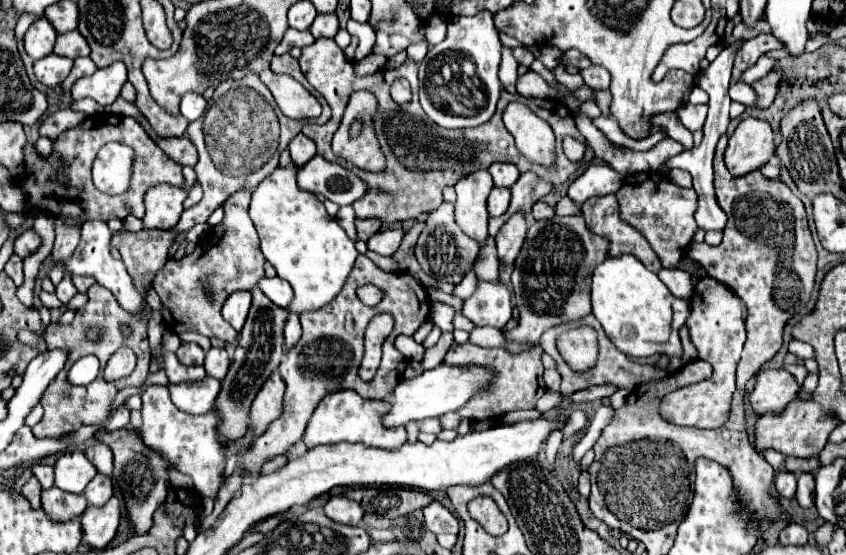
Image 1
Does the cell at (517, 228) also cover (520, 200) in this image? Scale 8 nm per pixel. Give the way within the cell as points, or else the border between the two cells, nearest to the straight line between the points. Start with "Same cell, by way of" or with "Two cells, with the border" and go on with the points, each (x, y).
Two cells, with the border (494, 234), (496, 232), (499, 232), (499, 229), (501, 229), (501, 227), (515, 213), (523, 214), (525, 216), (525, 219), (528, 220), (529, 223)

